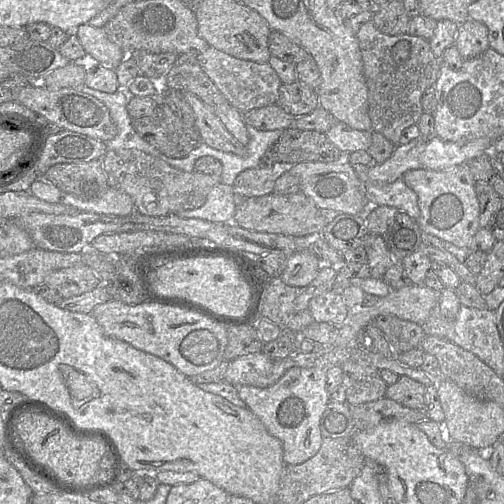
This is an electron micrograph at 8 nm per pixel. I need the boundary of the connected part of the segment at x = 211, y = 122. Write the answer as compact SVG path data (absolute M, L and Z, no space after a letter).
M178 92L183 94L194 113L202 143L226 153L237 156L246 155L246 146L240 144L226 129L212 107L202 102L193 93Z

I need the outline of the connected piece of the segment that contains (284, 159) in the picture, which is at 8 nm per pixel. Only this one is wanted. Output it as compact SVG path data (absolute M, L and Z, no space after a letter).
M289 128L269 149L261 165L306 162L331 163L343 161L345 155L327 138L325 133Z

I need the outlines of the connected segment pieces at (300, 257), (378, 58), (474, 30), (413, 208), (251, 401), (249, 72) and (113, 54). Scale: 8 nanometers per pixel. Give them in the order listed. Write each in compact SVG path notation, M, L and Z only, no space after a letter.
M297 251L290 255L280 279L288 286L305 287L317 276L321 269L318 258L310 251Z
M372 20L362 24L355 35L368 88L368 114L372 131L397 145L403 131L417 124L424 113L422 96L429 87L434 86L442 62L432 52L429 40L410 34L384 34Z
M468 19L459 25L454 46L464 60L480 55L489 49L487 27L481 22Z
M402 178L385 185L364 183L365 197L373 206L392 206L408 216L419 217L417 194L409 188Z
M294 367L287 370L277 382L265 388L236 386L246 407L261 421L268 433L281 441L286 465L301 464L316 455L321 448L323 437L320 419L330 401L330 393L326 387L328 369Z
M211 46L197 55L197 59L225 99L241 113L277 103L282 82L268 62L256 63L239 59Z
M83 24L78 27L76 36L86 54L106 68L116 70L127 56L120 46L109 40L103 27Z

